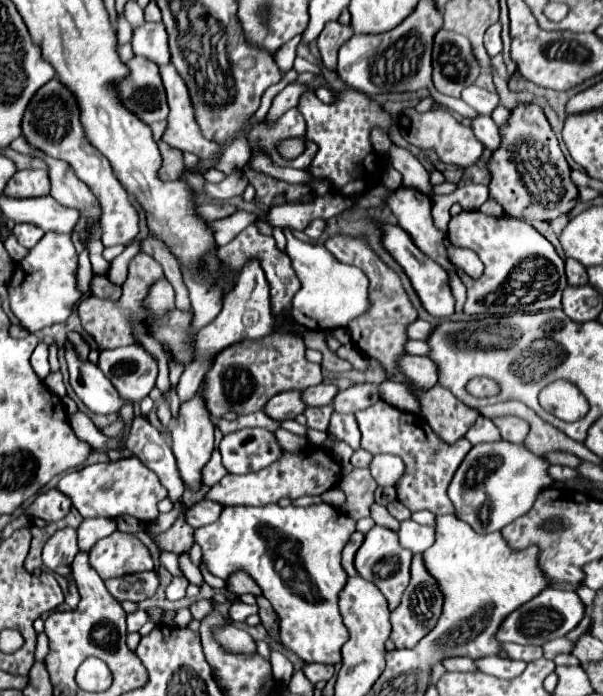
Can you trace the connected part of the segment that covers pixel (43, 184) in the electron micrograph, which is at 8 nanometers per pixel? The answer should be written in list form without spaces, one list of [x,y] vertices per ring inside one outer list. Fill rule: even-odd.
[[[30,169],[30,171],[16,171],[8,185],[4,189],[6,197],[16,197],[16,199],[28,199],[28,197],[42,197],[46,193],[36,193],[40,189],[48,189],[50,191],[50,181],[48,181],[48,173],[44,169]],[[6,189],[10,189],[10,193],[6,193]]]

